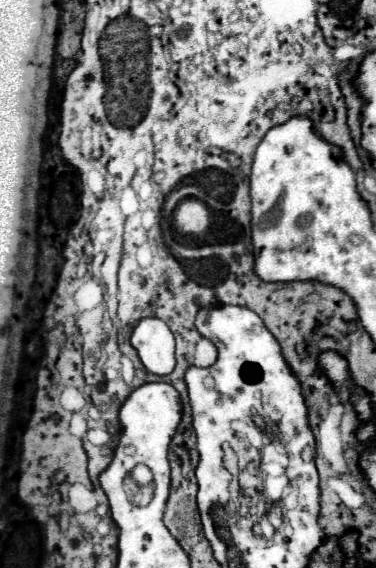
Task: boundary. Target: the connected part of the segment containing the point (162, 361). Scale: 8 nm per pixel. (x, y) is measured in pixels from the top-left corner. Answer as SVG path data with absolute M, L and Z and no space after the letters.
M142 318L130 336L130 344L148 372L166 376L174 370L174 336L164 320Z

